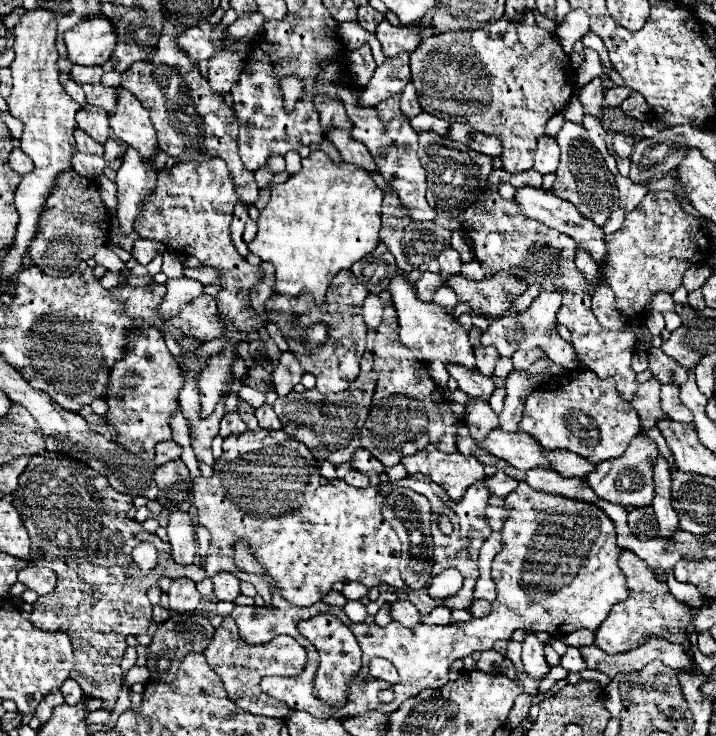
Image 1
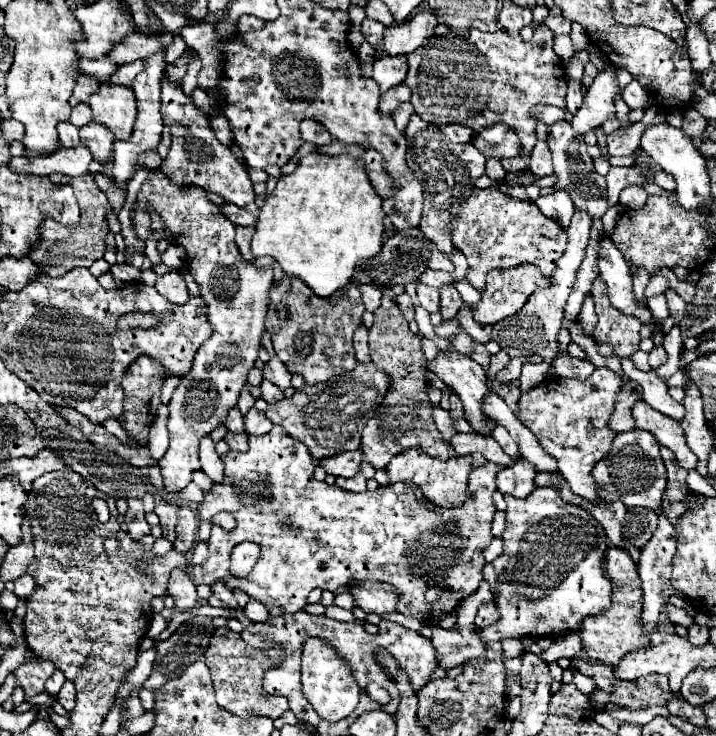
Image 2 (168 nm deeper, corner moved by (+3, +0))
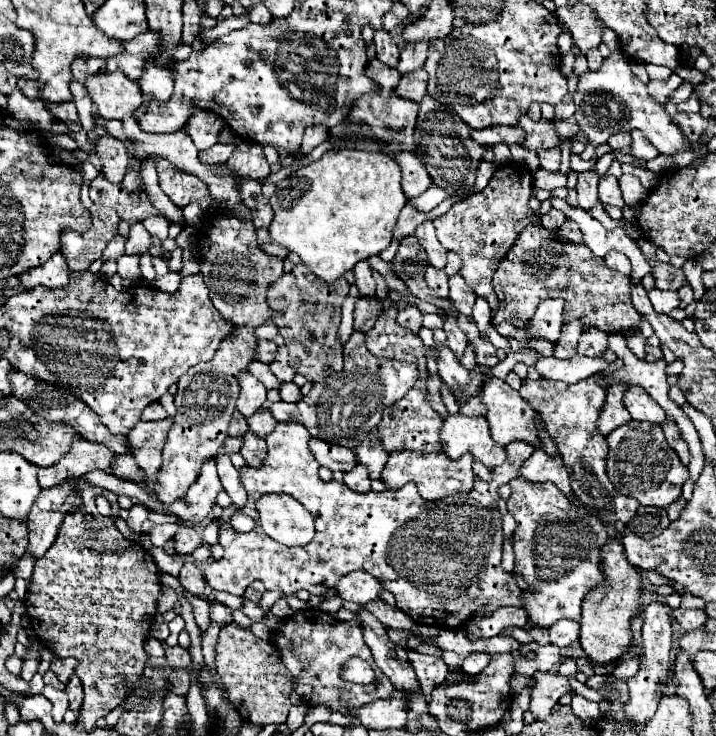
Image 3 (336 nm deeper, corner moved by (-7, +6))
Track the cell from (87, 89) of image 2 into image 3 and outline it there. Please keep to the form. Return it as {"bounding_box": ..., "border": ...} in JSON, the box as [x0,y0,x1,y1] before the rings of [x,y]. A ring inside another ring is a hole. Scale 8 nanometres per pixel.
{"bounding_box":[72,58,104,84],"border":[[[82,58],[82,60],[74,60],[74,66],[72,66],[72,74],[74,74],[74,80],[84,84],[88,76],[96,76],[96,74],[102,74],[104,72],[104,60],[102,58]]]}

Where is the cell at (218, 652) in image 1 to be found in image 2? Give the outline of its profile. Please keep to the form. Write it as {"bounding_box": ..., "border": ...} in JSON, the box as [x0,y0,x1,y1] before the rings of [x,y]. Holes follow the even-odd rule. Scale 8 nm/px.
{"bounding_box":[204,628,289,718],"border":[[[218,628],[204,652],[206,664],[212,672],[214,690],[218,704],[238,718],[252,718],[252,716],[266,716],[266,718],[280,718],[289,709],[287,698],[266,694],[262,686],[264,672],[282,660],[282,654],[276,650],[270,652],[256,652],[256,648],[248,646],[240,634],[232,632],[230,628]],[[270,654],[270,656],[268,656]],[[274,654],[274,656],[272,656]]]}

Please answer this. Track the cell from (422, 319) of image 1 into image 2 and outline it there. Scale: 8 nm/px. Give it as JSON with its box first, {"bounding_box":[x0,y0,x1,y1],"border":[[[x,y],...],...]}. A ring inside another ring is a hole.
{"bounding_box":[428,348,496,436],"border":[[[450,348],[450,354],[448,354],[448,356],[446,356],[444,352],[440,352],[436,364],[432,364],[432,366],[428,366],[428,368],[430,368],[440,380],[444,380],[444,384],[448,384],[452,390],[456,390],[456,392],[460,394],[462,404],[464,404],[464,418],[466,418],[468,424],[474,428],[474,432],[480,434],[480,436],[492,436],[492,432],[494,432],[494,428],[496,428],[496,422],[494,422],[490,416],[486,416],[486,412],[482,410],[484,398],[486,398],[488,392],[490,392],[488,384],[486,384],[486,374],[484,374],[482,366],[480,366],[478,362],[470,360],[468,356],[458,354],[454,348]]]}

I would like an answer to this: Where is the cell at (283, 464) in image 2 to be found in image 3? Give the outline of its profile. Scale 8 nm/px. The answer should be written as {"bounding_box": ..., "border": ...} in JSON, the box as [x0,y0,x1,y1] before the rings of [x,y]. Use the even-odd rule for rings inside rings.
{"bounding_box":[202,422,536,628],"border":[[[280,422],[272,434],[268,434],[264,440],[268,444],[268,454],[262,460],[262,466],[250,468],[244,464],[238,472],[242,478],[242,484],[248,492],[248,502],[244,508],[240,508],[244,514],[252,516],[254,522],[258,520],[258,510],[254,510],[254,502],[262,494],[278,492],[278,494],[290,494],[298,502],[306,506],[306,510],[312,512],[316,520],[316,538],[300,548],[286,548],[278,542],[274,542],[262,526],[254,526],[248,534],[238,534],[230,526],[232,512],[238,510],[238,506],[228,506],[222,512],[220,526],[222,526],[222,540],[218,540],[224,548],[224,556],[220,560],[206,560],[202,564],[202,572],[206,582],[214,590],[224,590],[234,596],[242,596],[246,586],[254,580],[264,582],[266,590],[280,590],[282,598],[288,598],[296,594],[298,590],[308,590],[314,596],[324,594],[326,590],[334,588],[338,578],[346,576],[352,570],[366,570],[374,574],[382,586],[394,594],[396,606],[406,612],[412,620],[420,624],[440,624],[448,628],[462,628],[470,616],[474,616],[478,610],[486,608],[486,614],[492,614],[498,606],[522,606],[518,584],[514,582],[514,574],[506,574],[500,566],[502,558],[502,516],[498,512],[498,488],[510,482],[510,472],[518,476],[522,462],[536,450],[528,442],[510,442],[506,446],[506,452],[516,452],[514,462],[504,462],[502,466],[492,468],[492,480],[480,480],[476,478],[476,484],[472,492],[468,492],[468,498],[446,498],[438,502],[422,500],[422,496],[416,492],[414,482],[402,486],[400,490],[384,490],[384,492],[366,492],[358,494],[350,490],[344,482],[324,482],[318,476],[318,462],[314,454],[308,448],[310,434],[306,434],[306,428],[302,424],[294,422]]]}

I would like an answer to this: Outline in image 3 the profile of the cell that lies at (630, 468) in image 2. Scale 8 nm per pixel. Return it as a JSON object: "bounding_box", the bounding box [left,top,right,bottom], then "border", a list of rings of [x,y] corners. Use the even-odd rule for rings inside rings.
{"bounding_box":[606,420,688,508],"border":[[[630,420],[606,436],[610,452],[606,458],[606,474],[616,490],[636,498],[644,506],[668,508],[682,494],[682,484],[688,480],[688,468],[682,466],[678,454],[668,446],[662,426],[652,422]]]}

